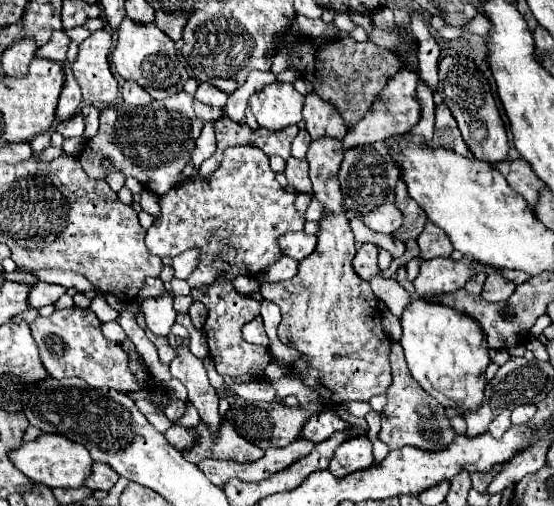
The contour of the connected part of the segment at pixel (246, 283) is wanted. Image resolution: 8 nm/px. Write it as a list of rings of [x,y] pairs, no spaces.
[[[237,277],[237,279],[233,281],[233,287],[237,289],[237,293],[247,295],[247,297],[259,291],[259,283],[257,283],[257,279],[253,279],[253,277]]]

